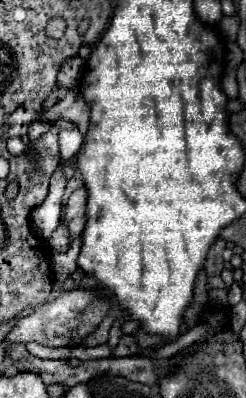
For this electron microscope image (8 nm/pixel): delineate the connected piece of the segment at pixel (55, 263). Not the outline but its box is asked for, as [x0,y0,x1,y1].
[51,236,82,284]

